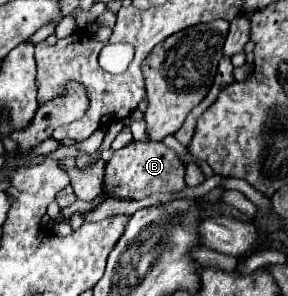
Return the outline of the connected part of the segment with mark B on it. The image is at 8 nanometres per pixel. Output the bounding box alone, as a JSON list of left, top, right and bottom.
[104,141,185,200]

